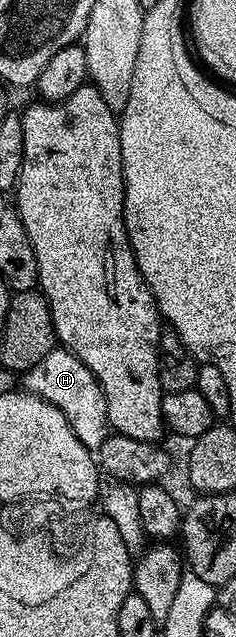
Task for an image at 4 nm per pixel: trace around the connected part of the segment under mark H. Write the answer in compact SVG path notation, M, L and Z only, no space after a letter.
M55 345L44 357L44 361L31 369L28 373L30 379L24 383L25 390L30 394L56 405L64 417L68 417L68 425L72 425L72 433L80 437L80 441L90 452L97 452L98 447L104 443L108 432L111 430L110 418L106 412L106 402L104 401L104 389L100 389L100 381L66 347Z

